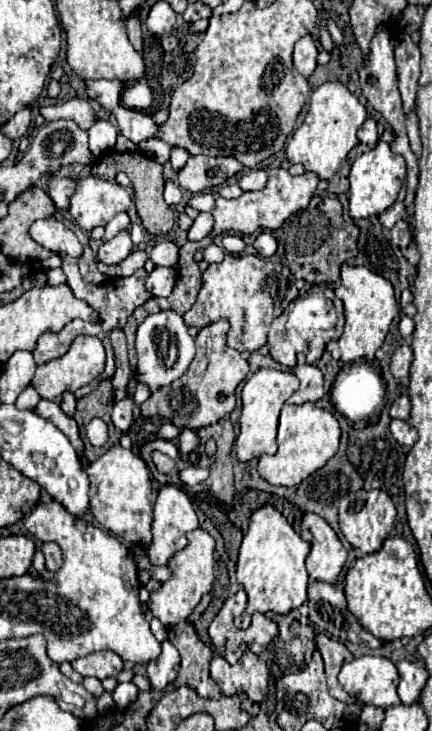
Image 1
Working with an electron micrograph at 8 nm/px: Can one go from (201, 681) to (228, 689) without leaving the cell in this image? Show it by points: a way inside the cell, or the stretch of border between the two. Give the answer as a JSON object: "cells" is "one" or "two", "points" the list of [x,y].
{"cells":"two","points":[[214,653],[214,657],[212,657],[210,663],[210,675],[213,677],[213,680],[215,680],[215,682],[219,685],[222,695]]}

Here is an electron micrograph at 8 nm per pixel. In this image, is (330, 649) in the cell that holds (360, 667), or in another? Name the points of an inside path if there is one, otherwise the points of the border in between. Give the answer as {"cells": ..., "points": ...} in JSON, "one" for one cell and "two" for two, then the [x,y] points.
{"cells":"two","points":[[352,699],[350,694],[343,690],[341,683],[338,681],[338,675],[344,663],[354,660],[356,655]]}

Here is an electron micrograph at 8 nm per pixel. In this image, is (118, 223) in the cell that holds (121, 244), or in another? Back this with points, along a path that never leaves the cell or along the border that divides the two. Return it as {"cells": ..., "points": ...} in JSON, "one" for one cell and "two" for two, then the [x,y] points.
{"cells":"two","points":[[101,243],[112,240],[123,230],[128,230]]}

